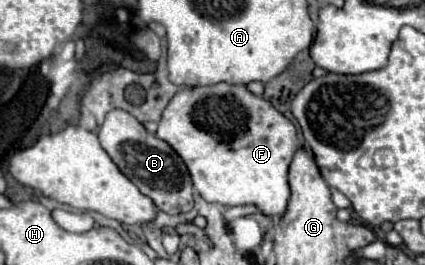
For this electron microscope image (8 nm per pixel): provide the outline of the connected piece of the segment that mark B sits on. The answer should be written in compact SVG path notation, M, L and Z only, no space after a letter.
M110 110L104 124L98 130L98 138L112 162L126 174L154 206L168 214L182 214L192 210L192 180L182 158L172 150L170 144L150 134L132 114L126 110Z

